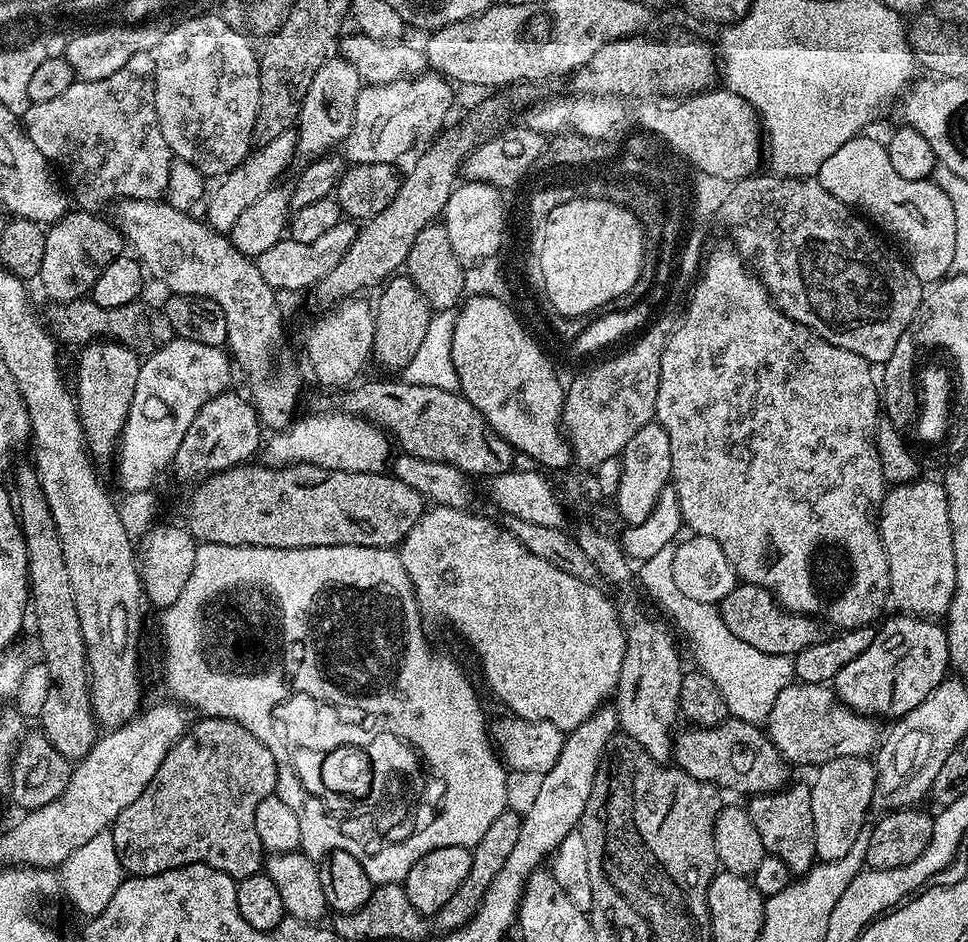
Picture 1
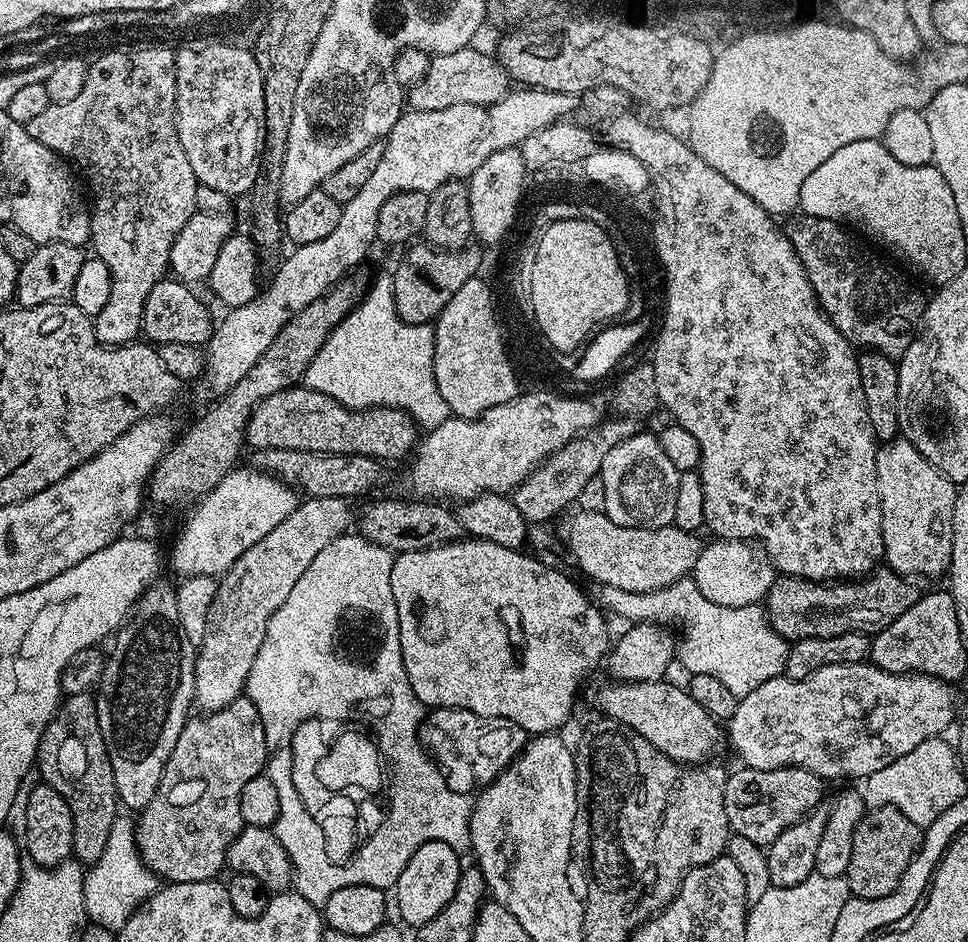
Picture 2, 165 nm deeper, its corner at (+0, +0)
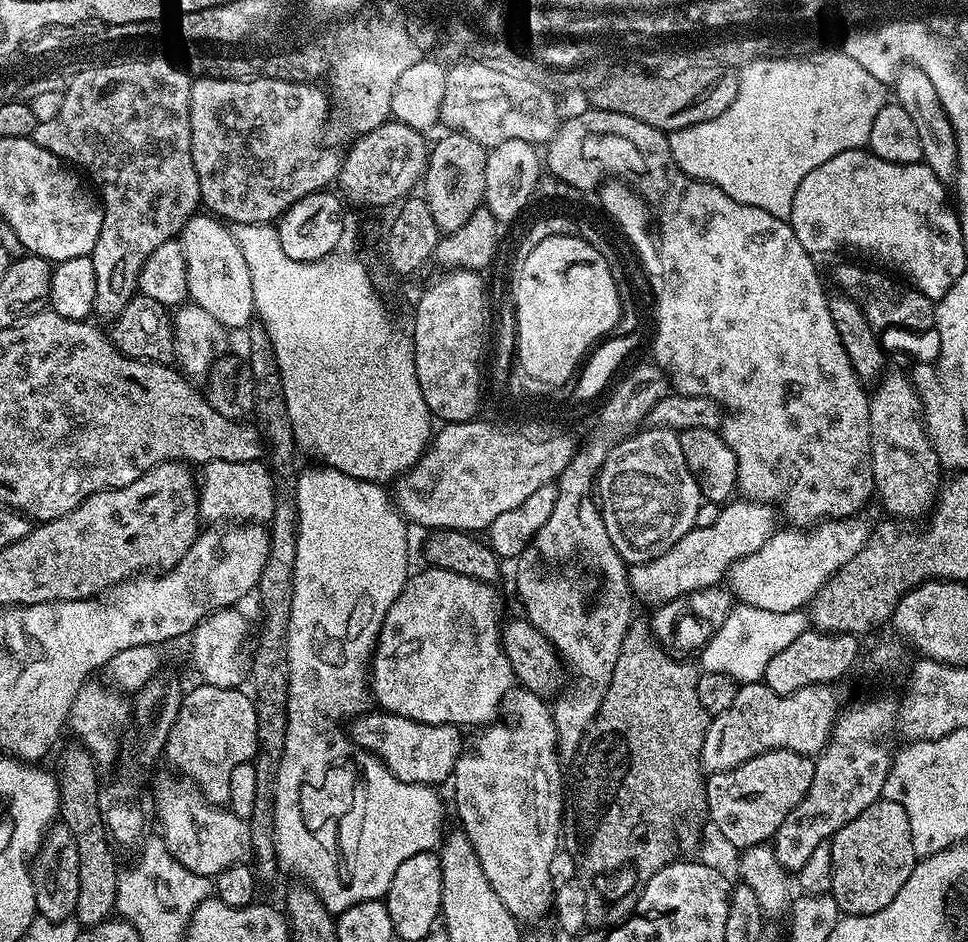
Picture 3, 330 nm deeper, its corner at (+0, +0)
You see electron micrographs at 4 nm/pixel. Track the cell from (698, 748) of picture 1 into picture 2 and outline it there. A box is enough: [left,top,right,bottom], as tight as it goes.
[592,680,724,766]

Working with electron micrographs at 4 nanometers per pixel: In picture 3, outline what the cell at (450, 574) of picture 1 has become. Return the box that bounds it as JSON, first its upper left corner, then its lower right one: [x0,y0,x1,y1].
[370,566,514,726]

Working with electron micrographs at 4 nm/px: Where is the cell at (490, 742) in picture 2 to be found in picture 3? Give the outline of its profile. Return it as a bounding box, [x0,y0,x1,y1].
[350,710,466,786]

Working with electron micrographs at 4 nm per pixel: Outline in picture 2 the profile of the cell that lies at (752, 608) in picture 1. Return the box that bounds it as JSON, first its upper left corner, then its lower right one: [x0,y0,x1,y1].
[762,566,921,642]

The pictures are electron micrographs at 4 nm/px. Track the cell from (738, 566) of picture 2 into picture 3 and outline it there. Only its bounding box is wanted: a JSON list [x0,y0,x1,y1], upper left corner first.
[727,515,870,612]

